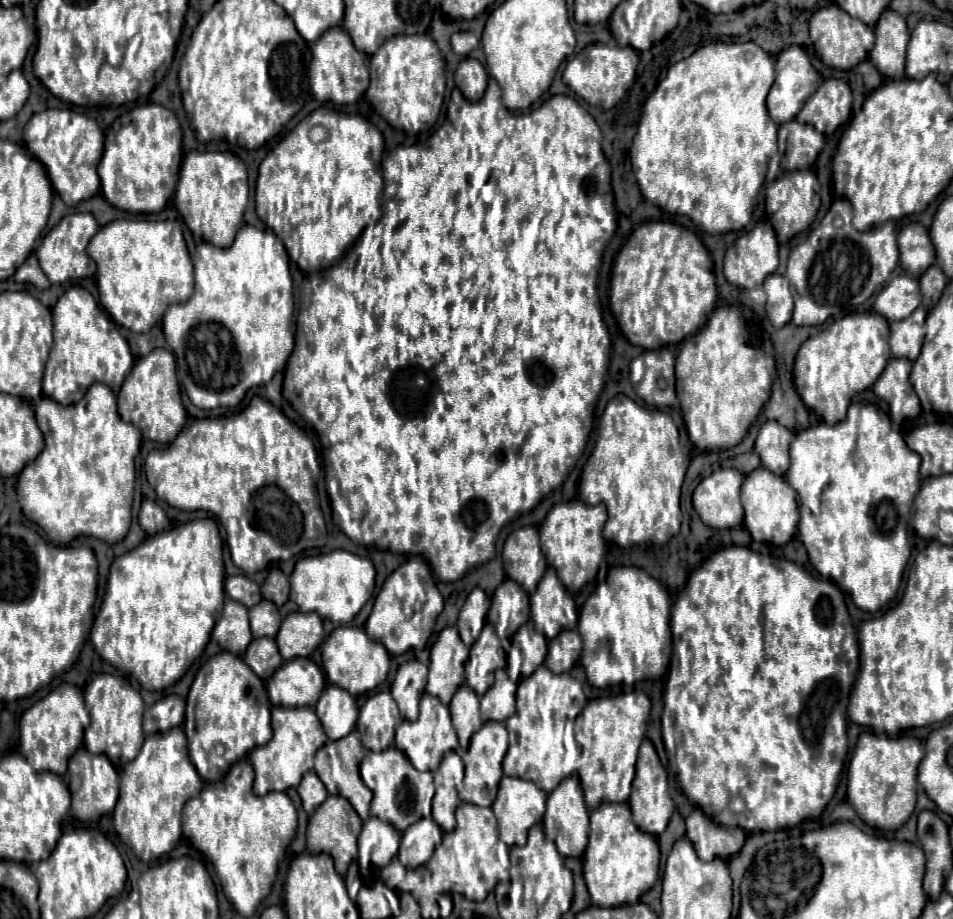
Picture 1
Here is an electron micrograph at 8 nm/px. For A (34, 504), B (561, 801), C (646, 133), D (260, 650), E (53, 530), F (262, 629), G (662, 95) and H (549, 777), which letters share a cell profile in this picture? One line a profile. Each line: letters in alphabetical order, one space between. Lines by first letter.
A E
B
C G
D
F
H

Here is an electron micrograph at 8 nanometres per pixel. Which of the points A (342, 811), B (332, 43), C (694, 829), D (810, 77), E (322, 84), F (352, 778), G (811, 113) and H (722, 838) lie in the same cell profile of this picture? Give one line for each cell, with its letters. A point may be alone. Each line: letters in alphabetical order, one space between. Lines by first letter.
A
B E
C H
D
F
G

